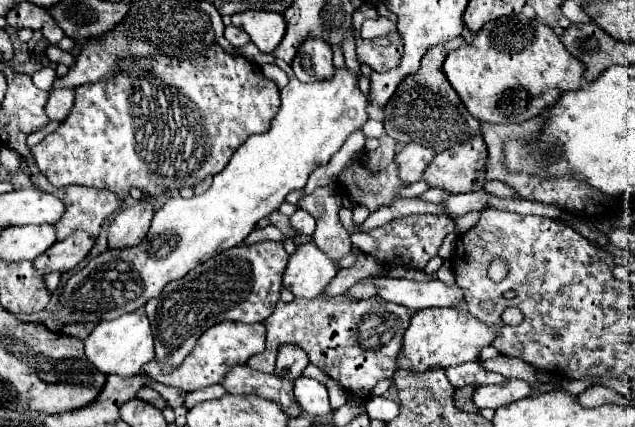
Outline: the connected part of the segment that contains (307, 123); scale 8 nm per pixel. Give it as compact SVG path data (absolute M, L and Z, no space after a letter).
M288 70L290 82L286 88L280 90L282 104L278 114L272 118L272 128L264 134L250 136L232 156L228 166L214 176L214 182L208 192L202 196L186 198L170 198L162 210L158 210L152 218L152 226L148 236L140 246L124 248L124 250L106 250L104 254L92 258L84 268L80 268L68 282L66 282L66 296L62 296L62 306L54 312L54 316L44 322L50 330L58 332L58 320L64 324L72 322L102 322L118 318L126 312L134 312L142 308L150 298L160 296L162 288L178 278L184 278L188 270L204 264L212 256L220 254L222 250L234 248L246 240L246 236L254 230L254 226L274 210L278 210L284 198L306 186L310 172L318 166L330 162L330 158L342 148L346 138L358 130L366 120L366 104L368 98L358 88L358 78L348 70L336 70L330 80L314 82L314 84L300 84L294 78L292 70Z

